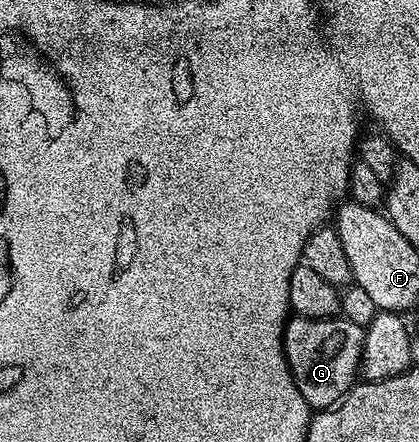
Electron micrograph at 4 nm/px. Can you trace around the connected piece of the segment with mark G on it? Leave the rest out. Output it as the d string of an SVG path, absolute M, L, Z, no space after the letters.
M305 315L289 318L284 333L284 356L309 408L326 411L340 403L356 386L360 375L360 346L364 328L343 317L308 319Z

